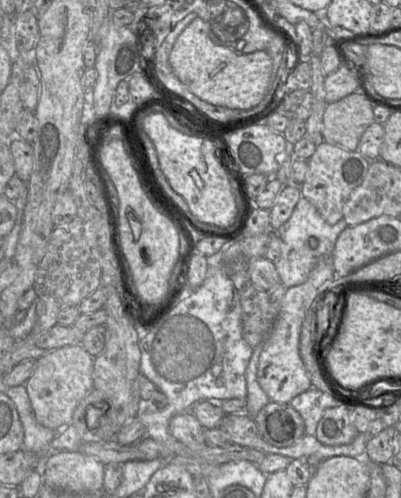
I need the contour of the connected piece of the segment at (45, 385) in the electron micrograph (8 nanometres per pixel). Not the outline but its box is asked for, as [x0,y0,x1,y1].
[24,345,94,430]

